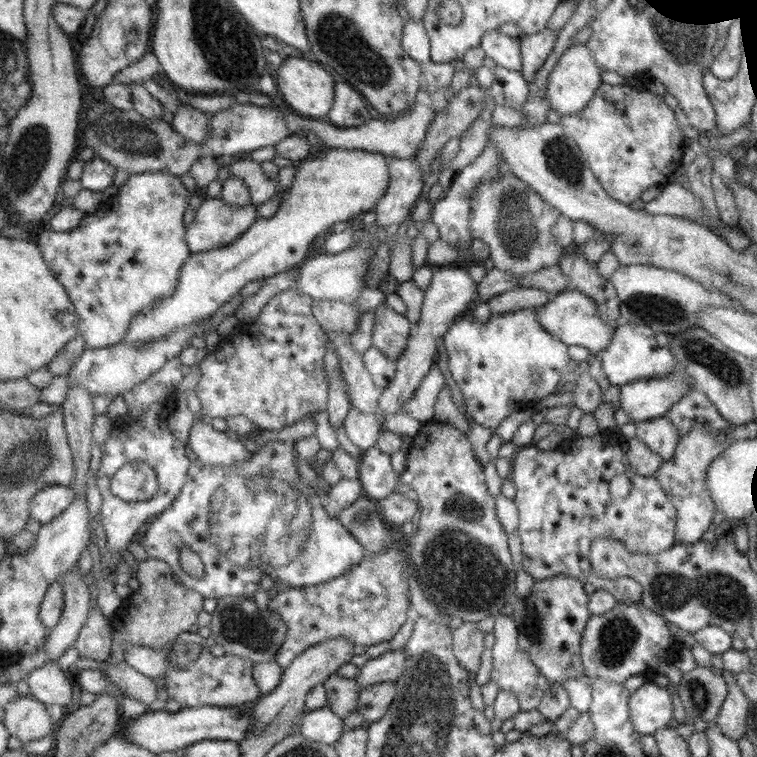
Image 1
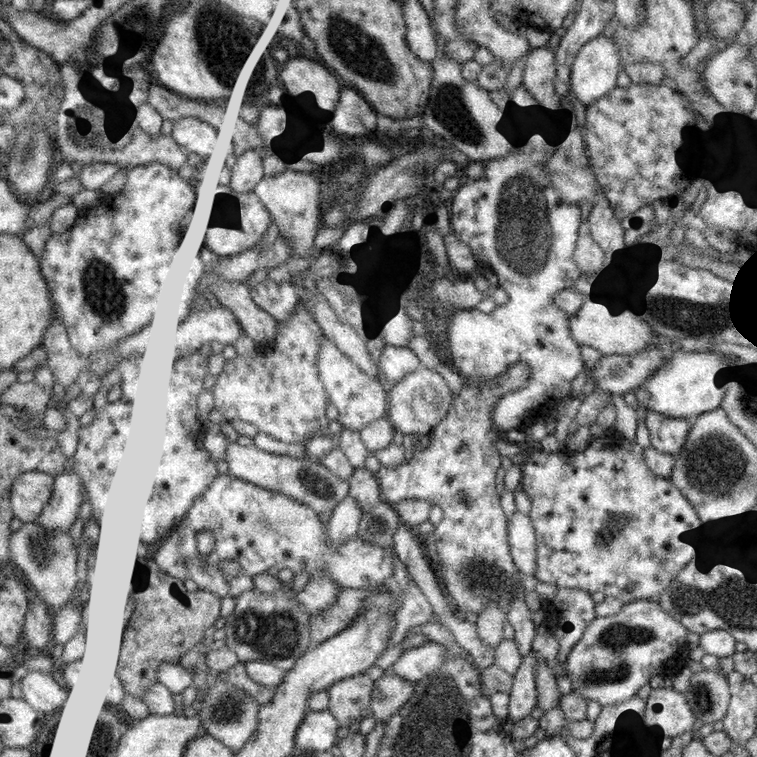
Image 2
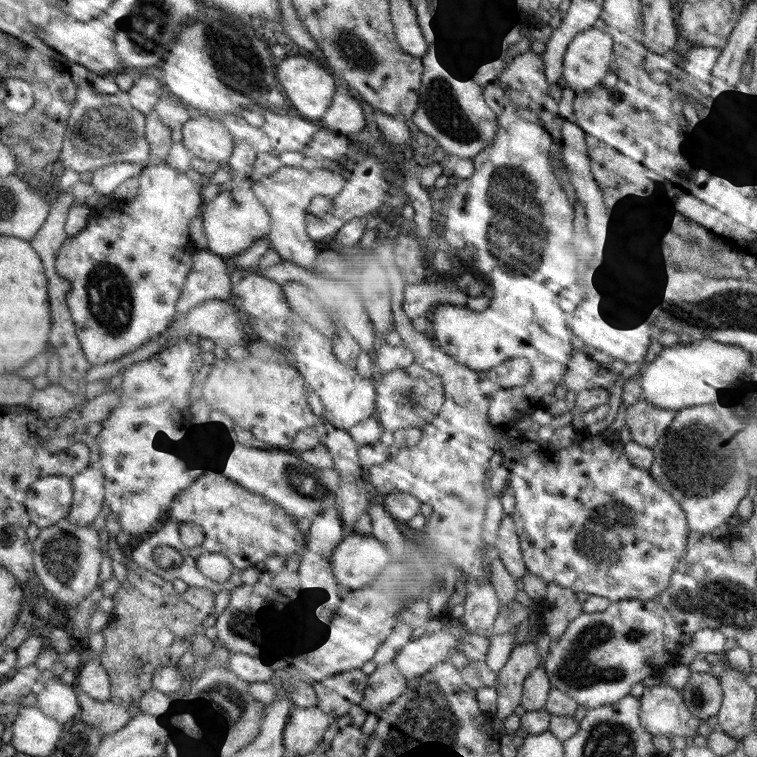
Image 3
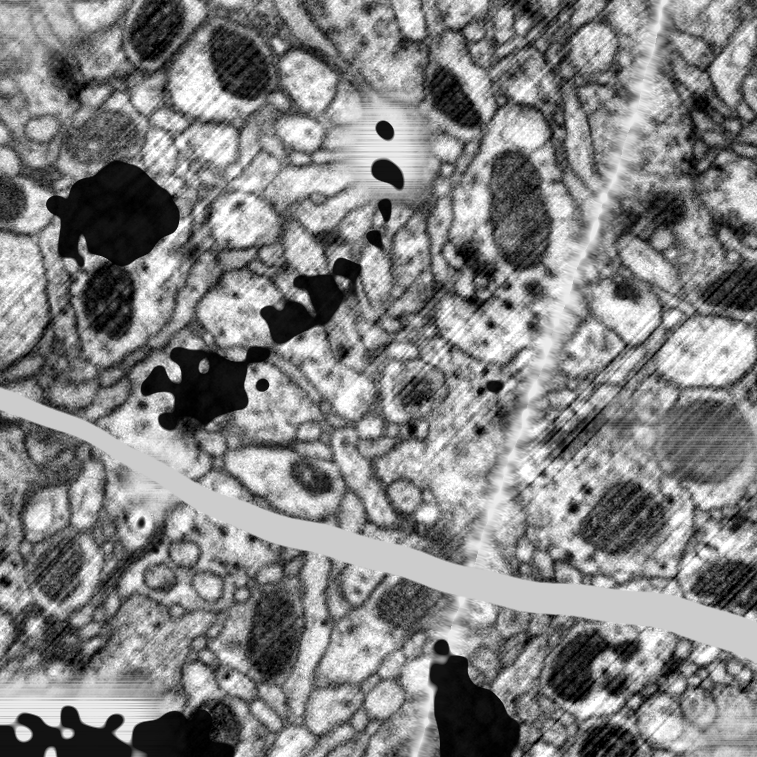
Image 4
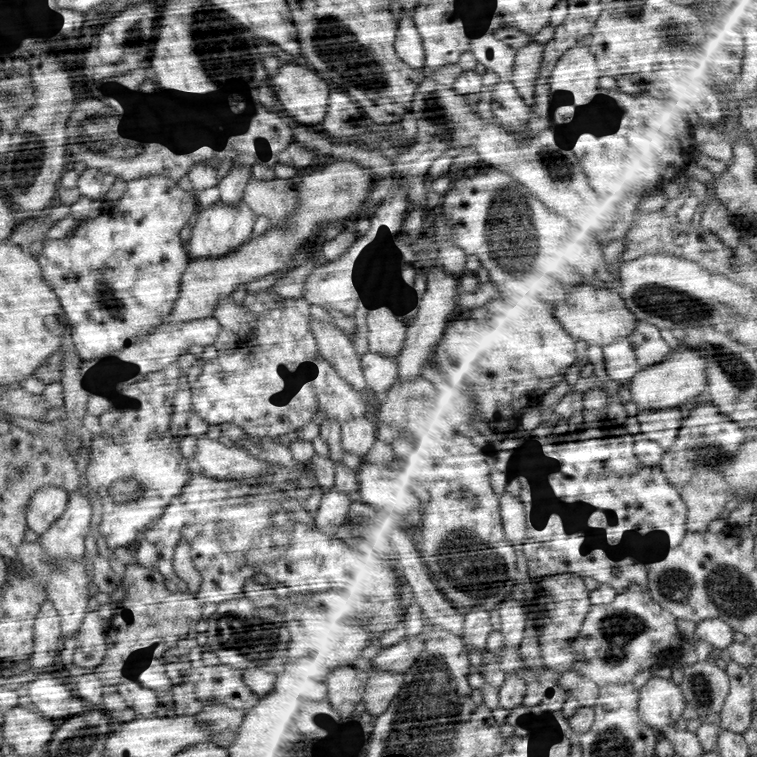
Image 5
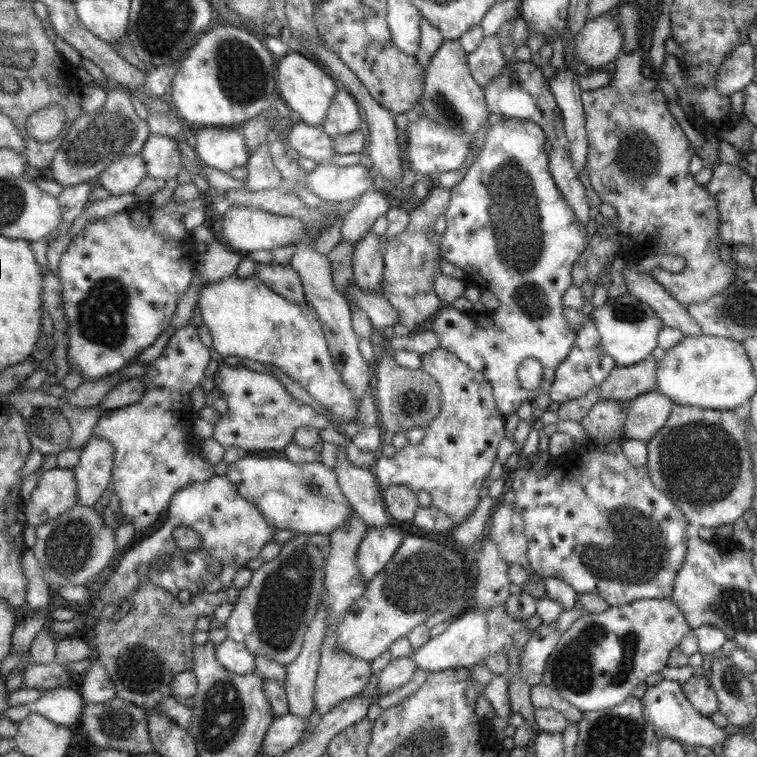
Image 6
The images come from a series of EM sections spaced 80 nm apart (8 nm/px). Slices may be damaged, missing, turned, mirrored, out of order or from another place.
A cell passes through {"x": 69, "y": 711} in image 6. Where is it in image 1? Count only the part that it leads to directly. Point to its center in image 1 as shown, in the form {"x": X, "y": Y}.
{"x": 48, "y": 685}

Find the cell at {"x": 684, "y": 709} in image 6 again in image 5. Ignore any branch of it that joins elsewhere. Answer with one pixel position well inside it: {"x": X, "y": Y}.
{"x": 660, "y": 703}

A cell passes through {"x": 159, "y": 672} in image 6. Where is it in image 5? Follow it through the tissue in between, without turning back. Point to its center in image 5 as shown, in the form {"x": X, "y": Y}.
{"x": 150, "y": 620}

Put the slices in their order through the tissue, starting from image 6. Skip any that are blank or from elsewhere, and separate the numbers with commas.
6, 4, 3, 2, 5, 1

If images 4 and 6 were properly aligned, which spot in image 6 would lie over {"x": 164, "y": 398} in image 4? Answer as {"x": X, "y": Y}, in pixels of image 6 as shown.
{"x": 163, "y": 401}

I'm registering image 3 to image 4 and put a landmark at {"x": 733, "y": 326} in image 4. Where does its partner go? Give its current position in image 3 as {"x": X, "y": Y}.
{"x": 726, "y": 347}

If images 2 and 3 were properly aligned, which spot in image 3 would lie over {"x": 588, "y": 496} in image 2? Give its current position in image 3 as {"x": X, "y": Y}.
{"x": 573, "y": 491}

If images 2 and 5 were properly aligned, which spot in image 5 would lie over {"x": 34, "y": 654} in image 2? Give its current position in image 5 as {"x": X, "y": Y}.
{"x": 46, "y": 666}

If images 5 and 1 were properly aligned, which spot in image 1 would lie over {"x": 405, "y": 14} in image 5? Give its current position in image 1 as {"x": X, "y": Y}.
{"x": 409, "y": 7}

